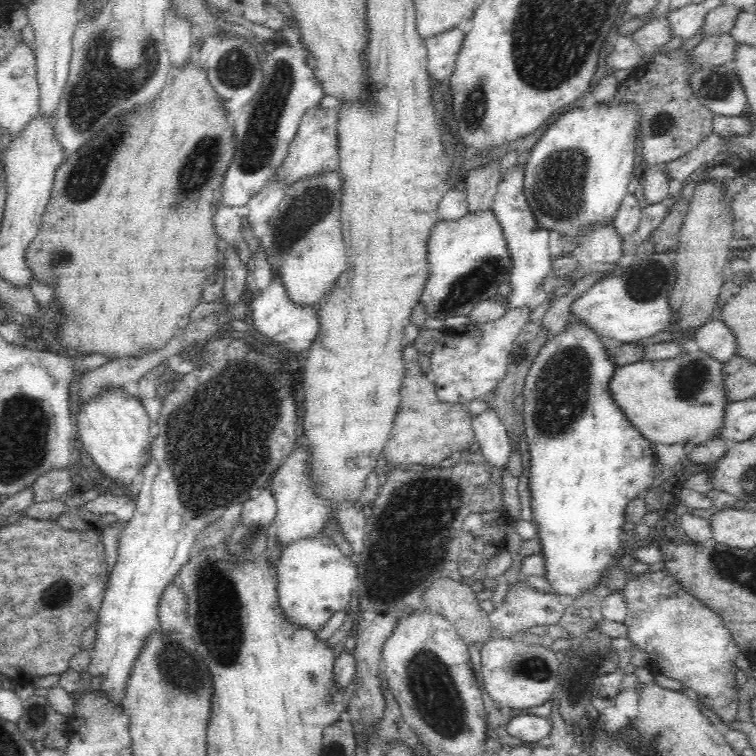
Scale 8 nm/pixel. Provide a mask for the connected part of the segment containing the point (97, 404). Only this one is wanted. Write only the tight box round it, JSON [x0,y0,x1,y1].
[76,388,155,488]

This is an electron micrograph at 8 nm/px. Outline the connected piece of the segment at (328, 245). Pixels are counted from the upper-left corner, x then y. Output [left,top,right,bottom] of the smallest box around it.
[258,170,346,311]

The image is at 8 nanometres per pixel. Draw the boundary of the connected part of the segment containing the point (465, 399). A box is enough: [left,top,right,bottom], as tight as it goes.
[429,308,529,406]

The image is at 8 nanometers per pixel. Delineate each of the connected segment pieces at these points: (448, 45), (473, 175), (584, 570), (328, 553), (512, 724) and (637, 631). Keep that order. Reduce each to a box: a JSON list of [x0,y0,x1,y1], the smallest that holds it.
[[425,28,464,82],[462,162,499,214],[523,320,663,601],[277,536,357,632],[507,714,551,743],[621,570,742,724]]

